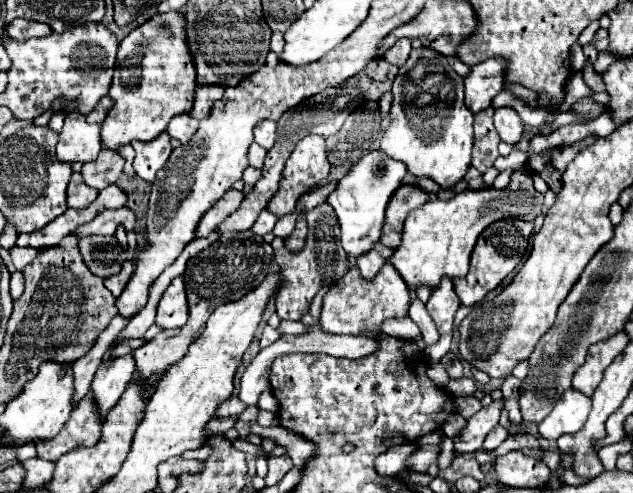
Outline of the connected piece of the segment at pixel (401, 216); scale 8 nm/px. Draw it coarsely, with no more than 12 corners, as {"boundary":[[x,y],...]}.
{"boundary":[[415,184],[401,186],[389,200],[381,242],[401,244],[407,214],[431,194]]}

